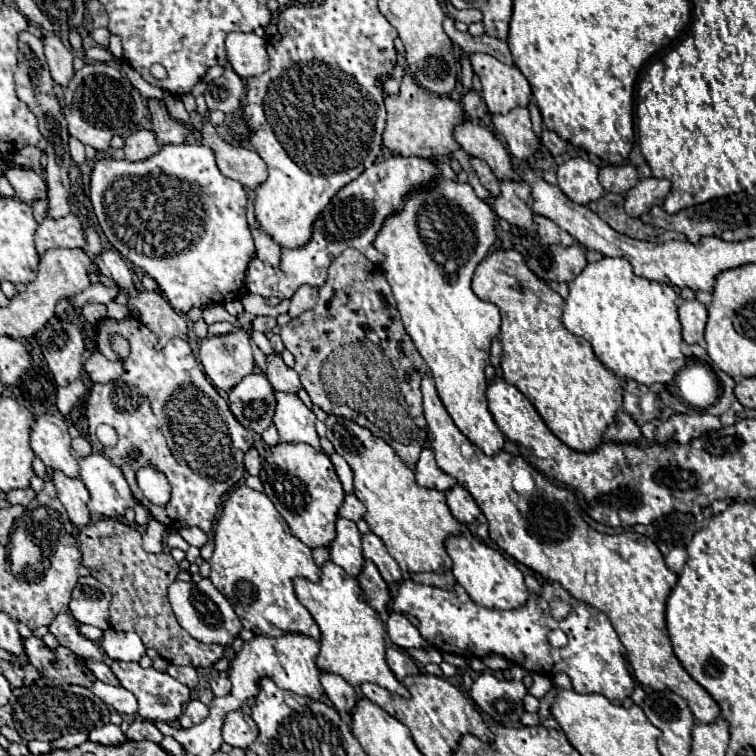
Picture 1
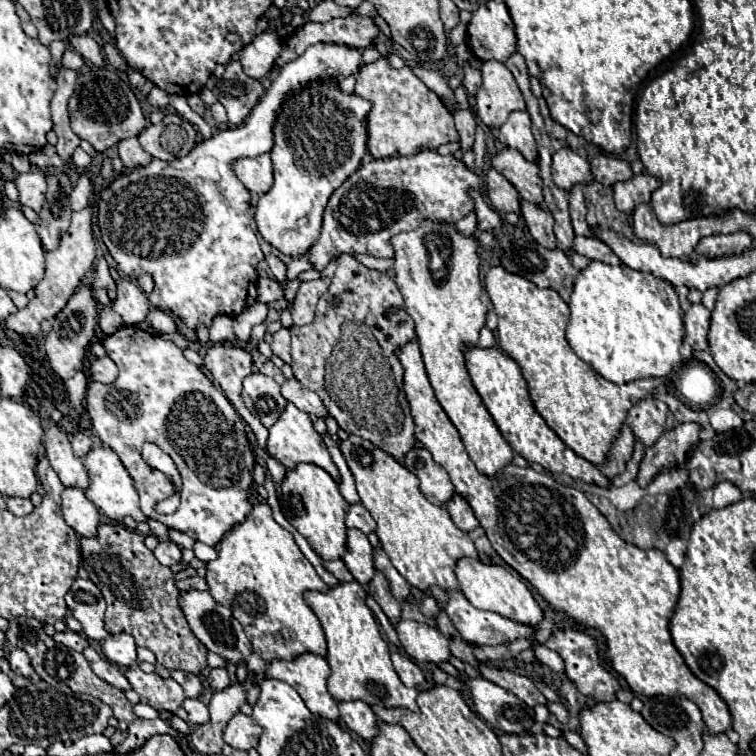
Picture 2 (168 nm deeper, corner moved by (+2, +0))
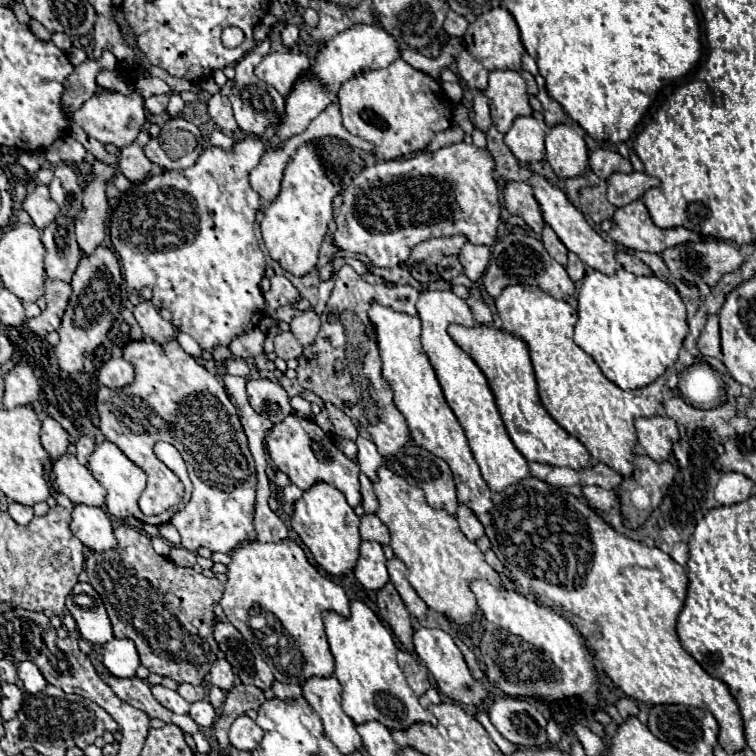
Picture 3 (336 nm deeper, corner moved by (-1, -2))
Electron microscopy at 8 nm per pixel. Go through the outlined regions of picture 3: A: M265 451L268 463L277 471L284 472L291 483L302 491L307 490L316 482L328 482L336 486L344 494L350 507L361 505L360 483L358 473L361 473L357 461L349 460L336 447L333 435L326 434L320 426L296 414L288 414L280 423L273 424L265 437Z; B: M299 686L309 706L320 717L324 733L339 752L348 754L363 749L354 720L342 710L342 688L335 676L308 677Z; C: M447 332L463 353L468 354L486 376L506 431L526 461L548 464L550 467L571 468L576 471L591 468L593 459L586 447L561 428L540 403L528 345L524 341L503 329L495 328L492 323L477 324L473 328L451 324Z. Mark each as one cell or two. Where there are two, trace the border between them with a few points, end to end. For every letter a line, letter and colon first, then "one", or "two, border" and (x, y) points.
A: one
B: one
C: one

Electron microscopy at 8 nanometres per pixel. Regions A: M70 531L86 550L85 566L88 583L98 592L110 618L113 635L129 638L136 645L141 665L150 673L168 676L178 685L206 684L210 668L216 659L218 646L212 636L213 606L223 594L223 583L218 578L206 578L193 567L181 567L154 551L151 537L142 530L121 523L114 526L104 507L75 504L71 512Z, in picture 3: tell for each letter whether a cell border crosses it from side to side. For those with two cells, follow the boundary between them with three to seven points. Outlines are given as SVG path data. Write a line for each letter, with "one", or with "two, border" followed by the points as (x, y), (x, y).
A: two, border (114, 526), (112, 532), (116, 542), (113, 547), (102, 551), (88, 551)

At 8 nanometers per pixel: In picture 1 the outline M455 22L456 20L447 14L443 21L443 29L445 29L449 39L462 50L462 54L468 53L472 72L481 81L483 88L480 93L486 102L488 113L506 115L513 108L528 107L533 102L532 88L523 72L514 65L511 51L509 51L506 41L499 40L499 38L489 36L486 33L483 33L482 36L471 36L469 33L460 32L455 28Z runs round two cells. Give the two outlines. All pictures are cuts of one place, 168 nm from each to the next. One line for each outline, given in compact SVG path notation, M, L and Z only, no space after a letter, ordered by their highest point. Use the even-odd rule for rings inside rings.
M447 14L443 21L443 29L445 29L449 39L462 50L462 54L489 54L490 56L494 56L494 58L498 58L500 62L514 65L511 51L509 51L509 46L506 44L506 41L499 40L499 38L489 36L486 33L483 33L482 36L471 36L469 33L460 32L455 28L455 22L456 20Z
M474 53L469 55L472 72L476 74L481 81L482 89L480 91L486 102L488 113L497 113L506 115L513 108L528 107L532 99L532 88L525 78L525 75L517 66L500 62L498 58L484 53Z

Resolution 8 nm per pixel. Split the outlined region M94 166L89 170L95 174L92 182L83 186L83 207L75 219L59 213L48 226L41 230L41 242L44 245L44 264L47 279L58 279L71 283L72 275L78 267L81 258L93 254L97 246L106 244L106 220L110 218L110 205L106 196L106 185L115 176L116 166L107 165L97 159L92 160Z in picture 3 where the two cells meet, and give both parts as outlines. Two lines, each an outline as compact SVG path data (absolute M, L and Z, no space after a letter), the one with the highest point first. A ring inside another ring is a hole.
M97 159L92 160L92 163L94 166L90 166L89 170L94 172L94 180L84 184L83 207L73 219L80 258L91 256L97 246L106 244L106 220L110 218L106 185L116 171L116 166L107 165Z
M61 213L56 215L56 218L41 230L41 242L45 249L47 279L71 283L72 275L81 260L73 219Z

